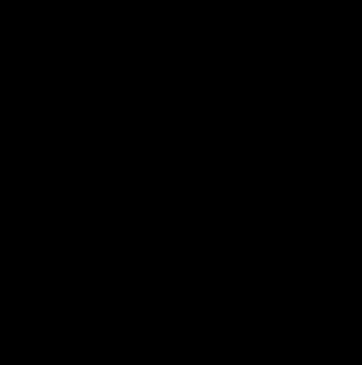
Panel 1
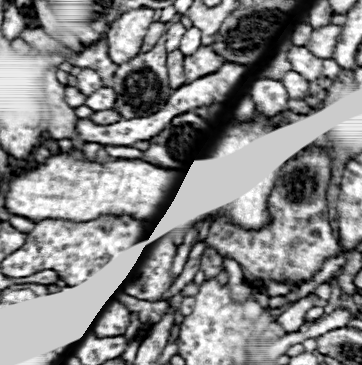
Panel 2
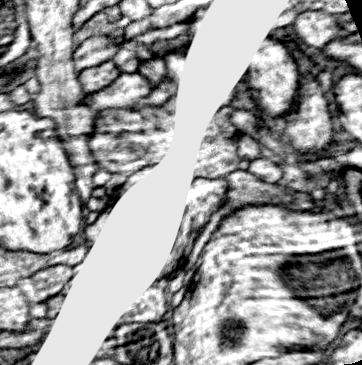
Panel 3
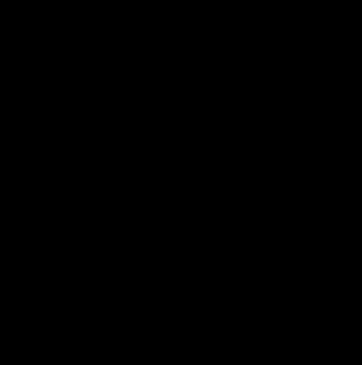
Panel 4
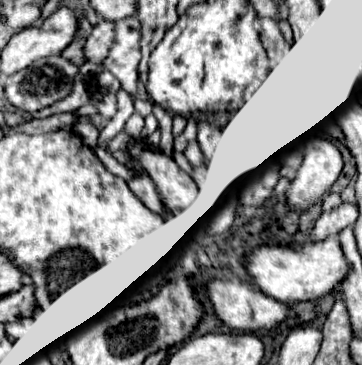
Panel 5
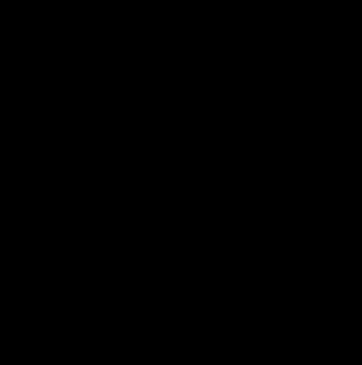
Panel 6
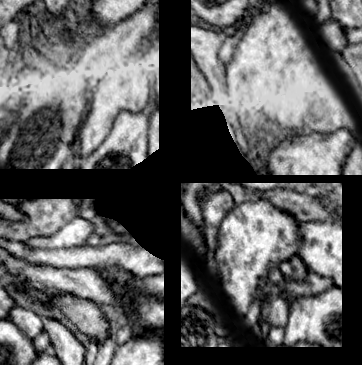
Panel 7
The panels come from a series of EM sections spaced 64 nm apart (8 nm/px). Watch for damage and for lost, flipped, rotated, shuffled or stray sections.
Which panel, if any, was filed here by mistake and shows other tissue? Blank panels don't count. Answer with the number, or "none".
2

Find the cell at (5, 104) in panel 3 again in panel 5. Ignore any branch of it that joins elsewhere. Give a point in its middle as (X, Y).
(278, 50)

